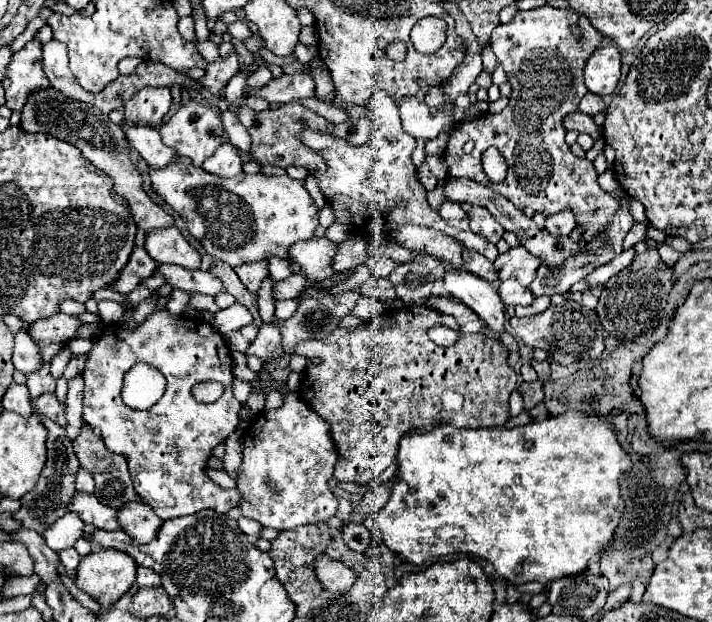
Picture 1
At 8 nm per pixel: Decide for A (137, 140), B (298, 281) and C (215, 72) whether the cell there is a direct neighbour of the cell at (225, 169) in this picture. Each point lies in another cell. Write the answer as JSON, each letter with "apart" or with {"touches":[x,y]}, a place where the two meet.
{"A":"apart","B":"apart","C":"apart"}

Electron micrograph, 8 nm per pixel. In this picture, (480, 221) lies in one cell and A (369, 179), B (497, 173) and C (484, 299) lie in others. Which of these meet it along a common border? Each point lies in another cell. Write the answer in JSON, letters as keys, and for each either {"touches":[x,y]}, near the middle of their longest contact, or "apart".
{"A":{"touches":[482,235]},"B":"apart","C":"apart"}

